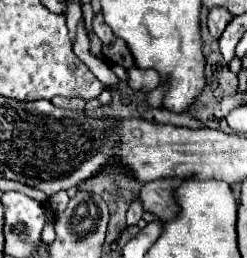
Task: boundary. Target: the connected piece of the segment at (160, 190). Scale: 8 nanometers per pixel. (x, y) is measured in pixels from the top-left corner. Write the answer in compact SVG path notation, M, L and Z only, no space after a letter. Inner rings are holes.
M162 178L162 180L144 184L142 190L138 192L138 200L140 200L144 212L150 212L164 222L176 218L178 206L176 206L172 194L174 194L174 188L178 188L180 184L182 184L180 178Z

